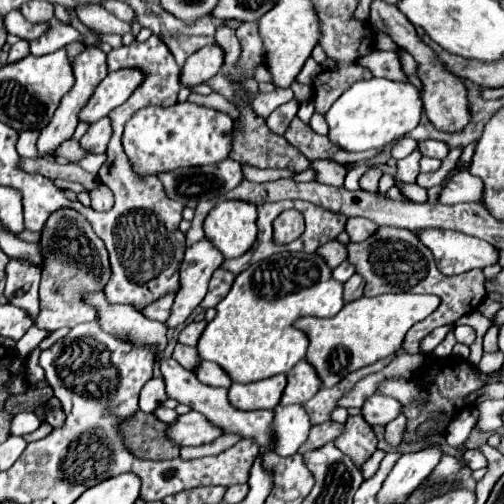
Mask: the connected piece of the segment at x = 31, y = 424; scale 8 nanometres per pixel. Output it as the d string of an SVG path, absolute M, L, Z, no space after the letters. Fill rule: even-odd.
M16 414L12 420L12 434L14 436L24 436L34 432L38 426L42 424L42 420L36 414Z

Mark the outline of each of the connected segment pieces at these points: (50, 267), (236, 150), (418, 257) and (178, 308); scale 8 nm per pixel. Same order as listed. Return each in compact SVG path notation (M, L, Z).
M58 210L44 224L40 244L44 252L44 272L42 272L42 282L40 282L40 312L34 320L34 326L44 328L44 330L58 330L64 326L74 328L76 324L94 320L96 312L92 312L86 304L80 304L78 296L80 292L84 292L84 288L88 288L88 292L96 292L96 288L104 290L104 284L108 284L110 262L108 262L108 252L104 248L104 242L94 236L88 220L80 216L76 210Z
M240 104L238 106L242 116L240 116L240 130L234 132L234 142L232 142L232 152L230 158L240 162L240 164L248 164L248 166L256 166L256 168L288 168L292 172L302 172L310 168L310 160L296 150L294 146L290 146L286 142L286 138L276 136L274 132L270 132L270 128L266 126L266 120L256 116L248 106Z
M382 226L378 228L374 236L370 236L368 240L360 244L350 242L348 260L356 264L356 272L364 276L366 280L364 296L380 296L386 292L426 292L426 294L436 294L442 298L440 308L432 316L428 316L428 320L422 320L420 324L416 324L416 328L412 328L408 336L404 338L404 344L400 348L402 352L408 352L408 354L416 354L420 350L422 340L434 328L444 326L444 324L454 324L464 314L474 312L486 296L484 274L480 268L474 268L458 276L444 276L436 268L436 262L432 260L432 252L428 252L428 248L424 248L424 244L420 244L416 240L416 234L410 230Z
M200 240L190 246L184 254L180 266L180 290L170 310L170 318L166 320L168 328L176 328L182 324L192 310L202 302L208 290L208 282L212 272L224 262L220 252L208 244L208 240Z

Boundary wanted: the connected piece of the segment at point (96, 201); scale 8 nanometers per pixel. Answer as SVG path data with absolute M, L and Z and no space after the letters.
M100 184L100 186L94 188L94 190L90 190L90 200L91 207L97 211L108 211L112 208L112 204L114 204L112 192L110 192L104 184Z

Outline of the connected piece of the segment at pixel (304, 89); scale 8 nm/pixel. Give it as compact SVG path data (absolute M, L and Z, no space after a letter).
M294 82L290 88L294 90L294 98L296 98L298 102L304 102L304 100L310 100L310 98L312 98L312 86L304 86L304 84Z

